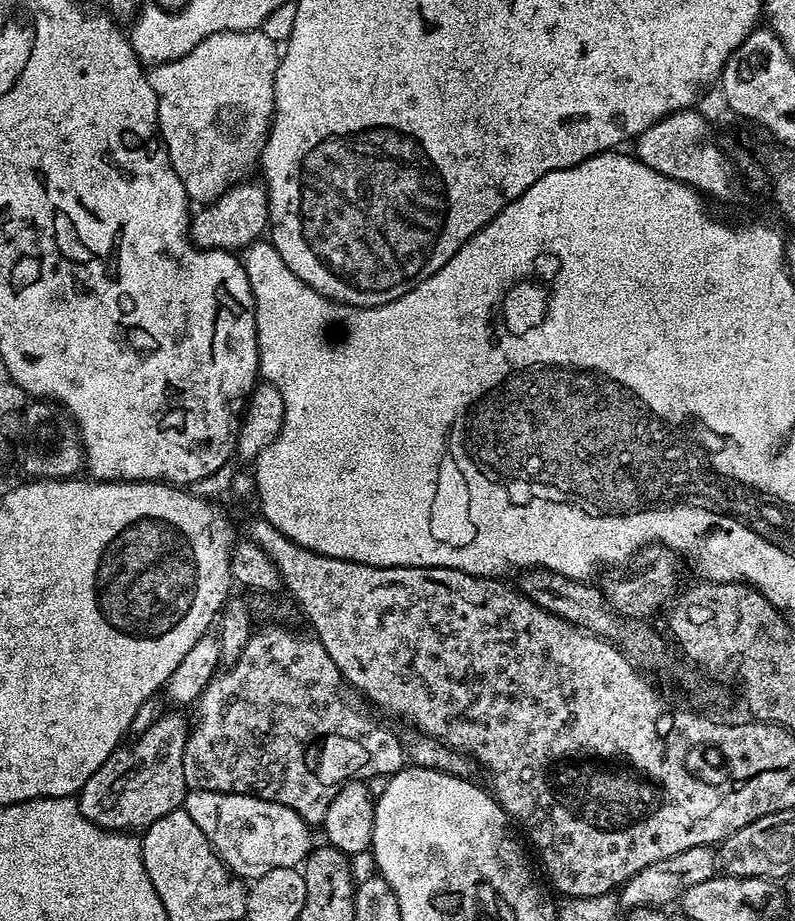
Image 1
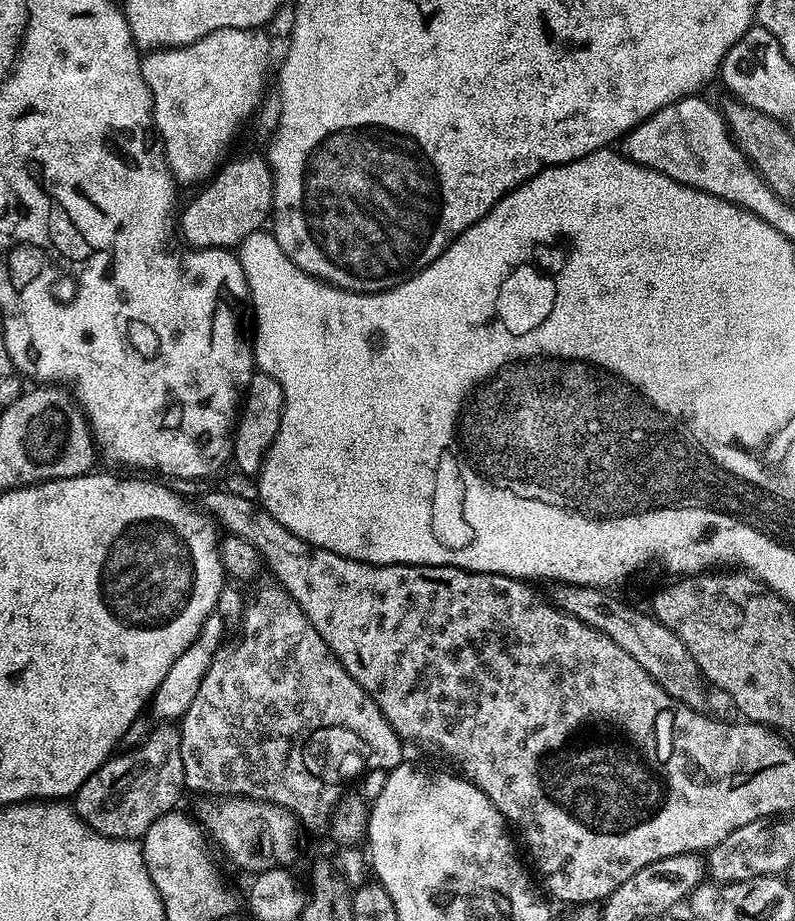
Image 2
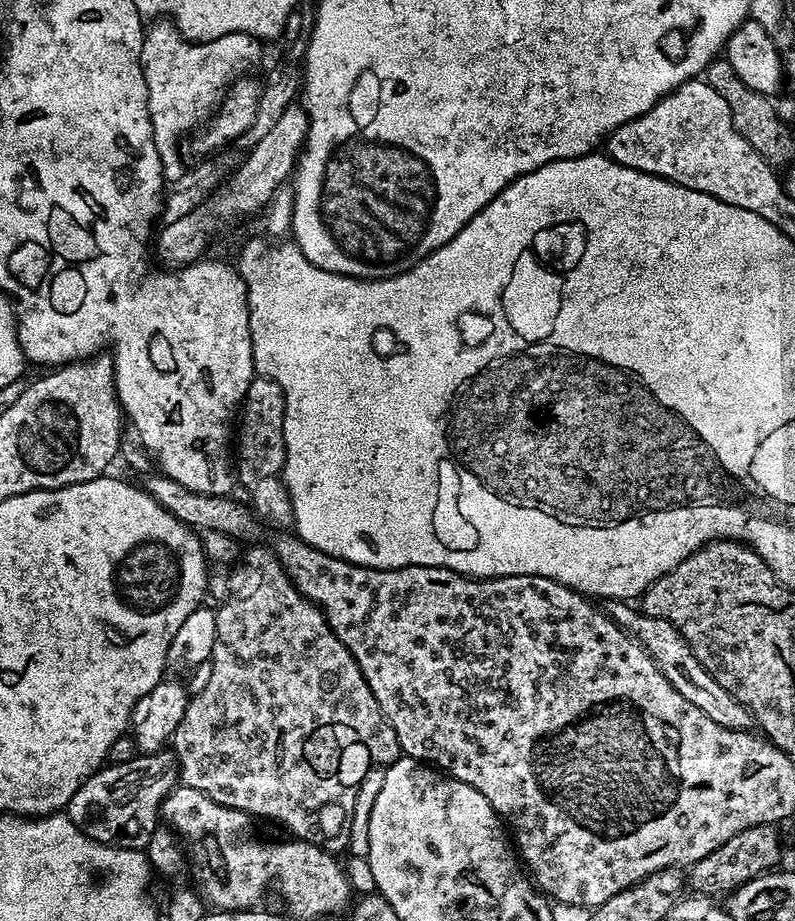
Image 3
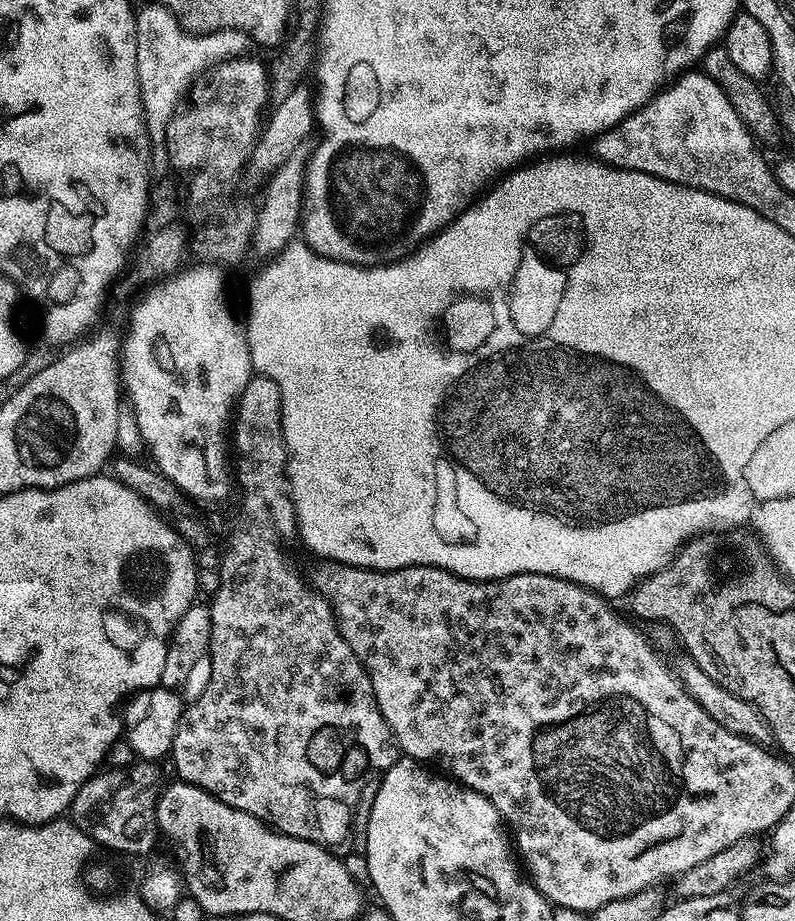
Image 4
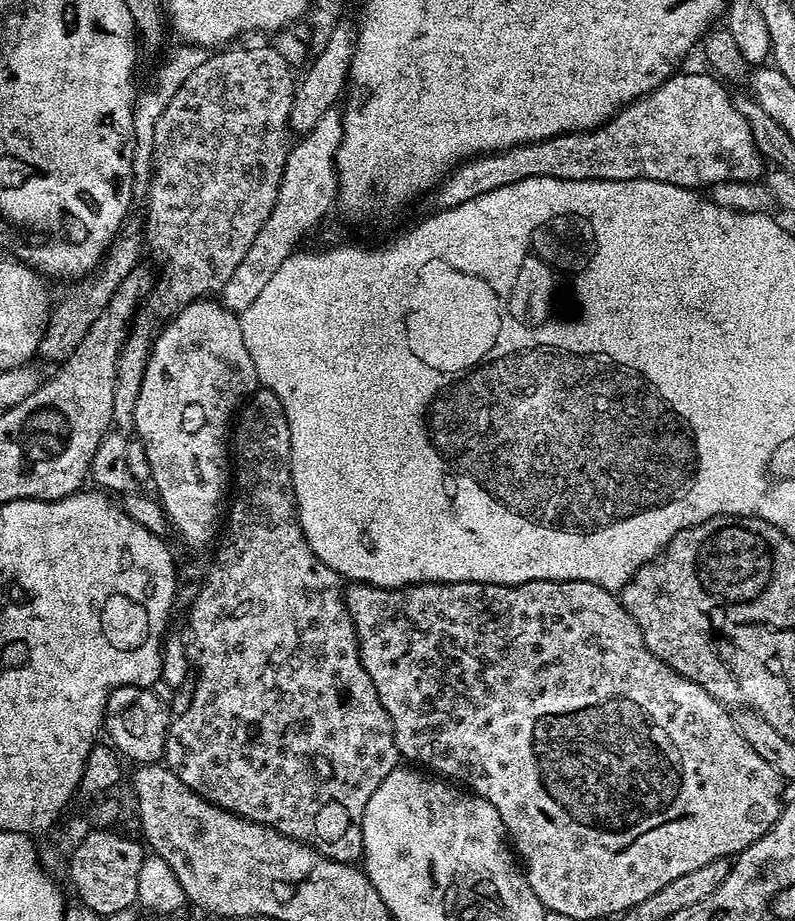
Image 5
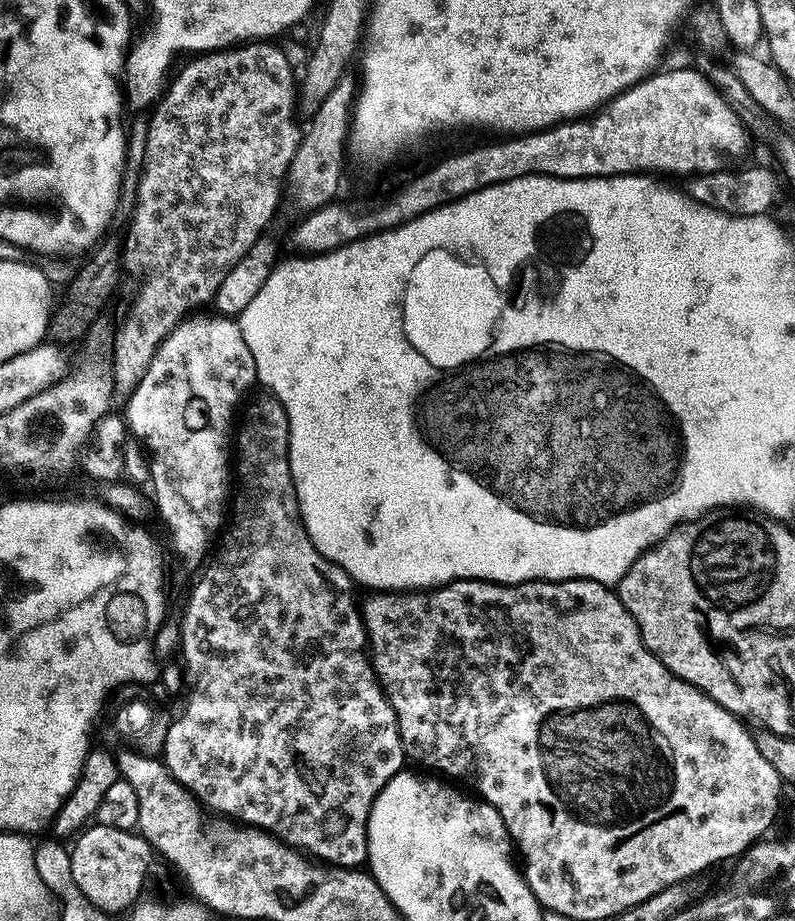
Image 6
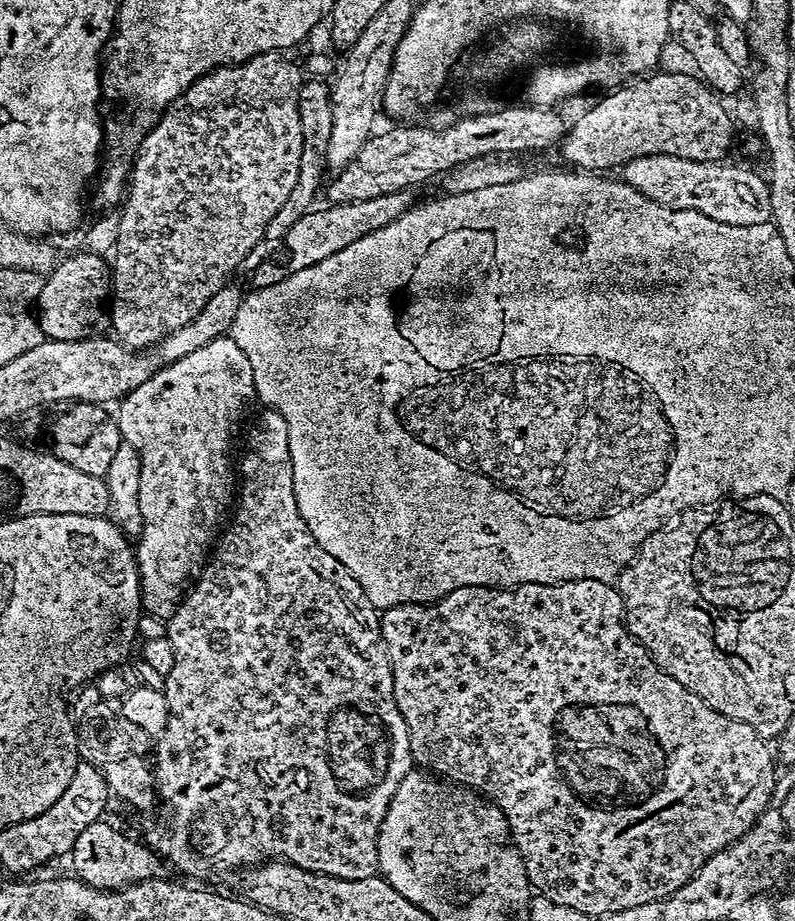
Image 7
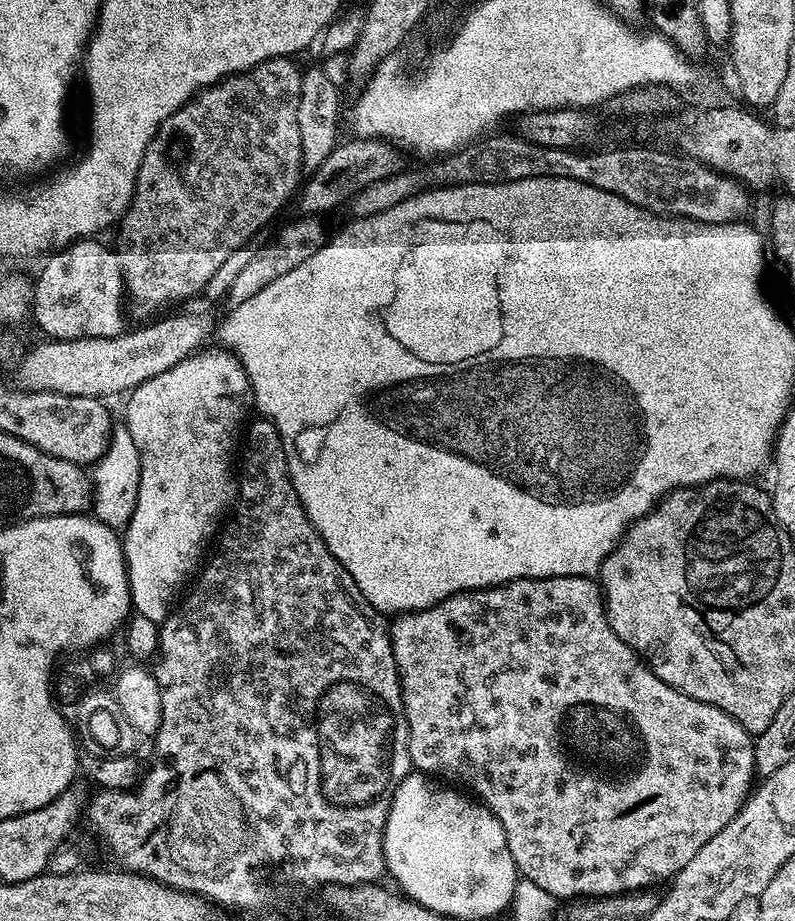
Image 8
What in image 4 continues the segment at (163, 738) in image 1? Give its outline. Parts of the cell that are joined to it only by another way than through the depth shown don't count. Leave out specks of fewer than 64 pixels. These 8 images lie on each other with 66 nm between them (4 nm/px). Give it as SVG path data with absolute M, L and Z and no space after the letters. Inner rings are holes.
M135 762L123 770L100 770L91 776L72 800L70 819L97 845L126 852L130 856L147 857L153 851L156 827L156 779L160 772L152 762Z

